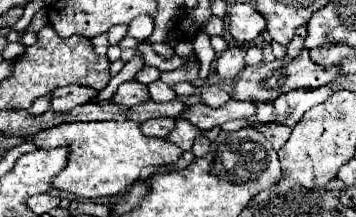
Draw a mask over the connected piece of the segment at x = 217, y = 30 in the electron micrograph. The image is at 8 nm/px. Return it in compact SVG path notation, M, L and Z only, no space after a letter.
M211 16L201 30L203 30L205 34L209 34L209 36L213 36L213 34L221 36L221 34L223 34L223 20L217 18L217 16Z

